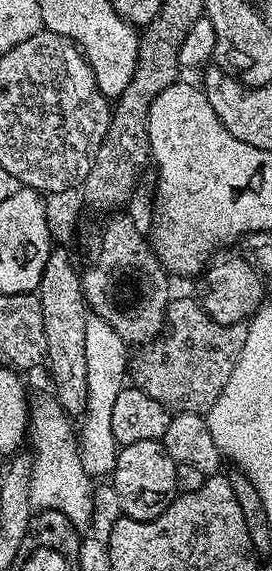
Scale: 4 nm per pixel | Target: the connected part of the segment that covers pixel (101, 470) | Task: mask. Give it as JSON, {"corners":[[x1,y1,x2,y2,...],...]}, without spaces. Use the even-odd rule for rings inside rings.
{"corners":[[89,317,87,320,87,406,79,422,79,449,83,468,90,476,112,475,117,463,119,447,115,436,111,436,111,411,126,378,126,342,121,339,119,332,115,332,115,328,111,328,111,324,107,324,105,318]]}

